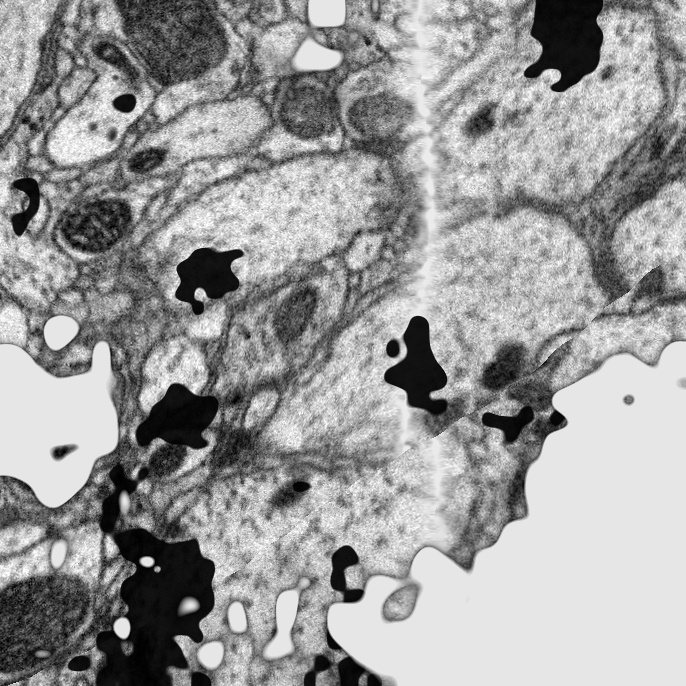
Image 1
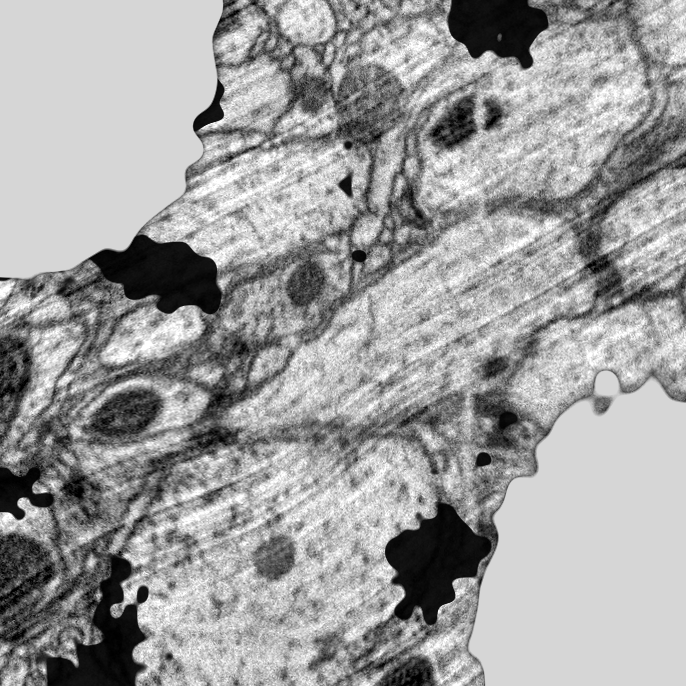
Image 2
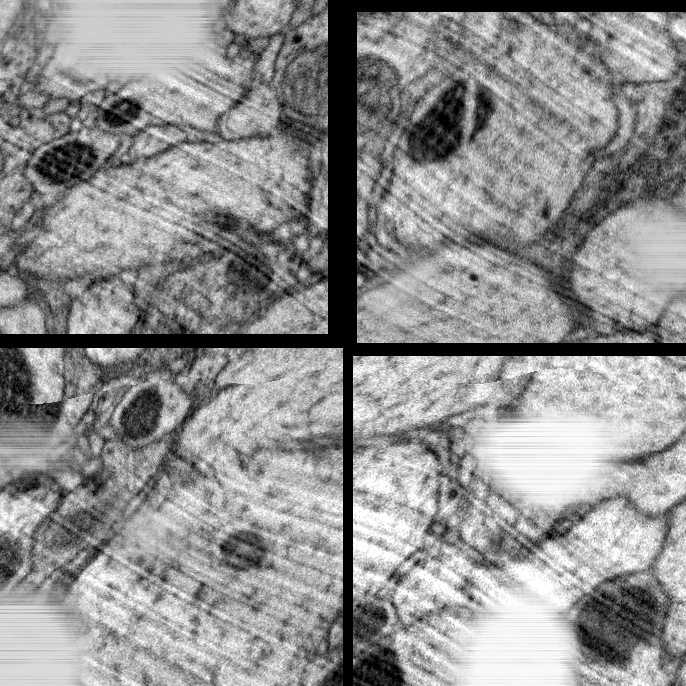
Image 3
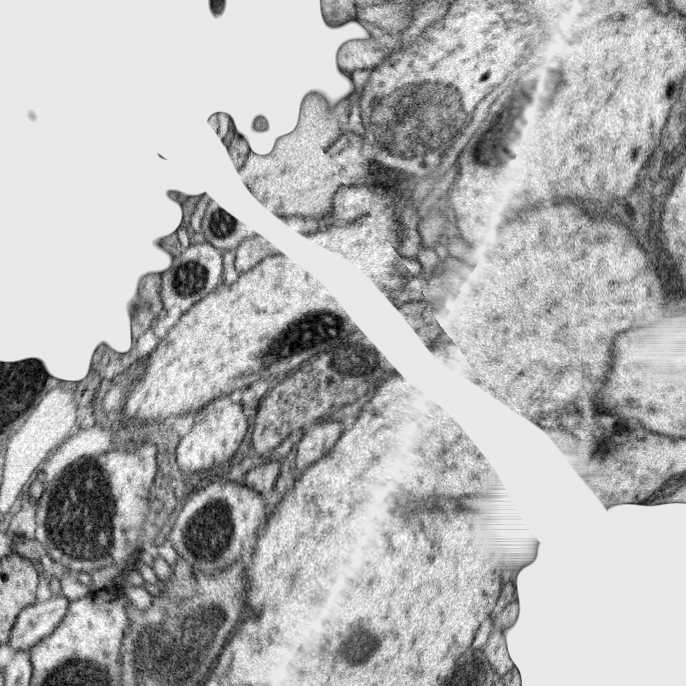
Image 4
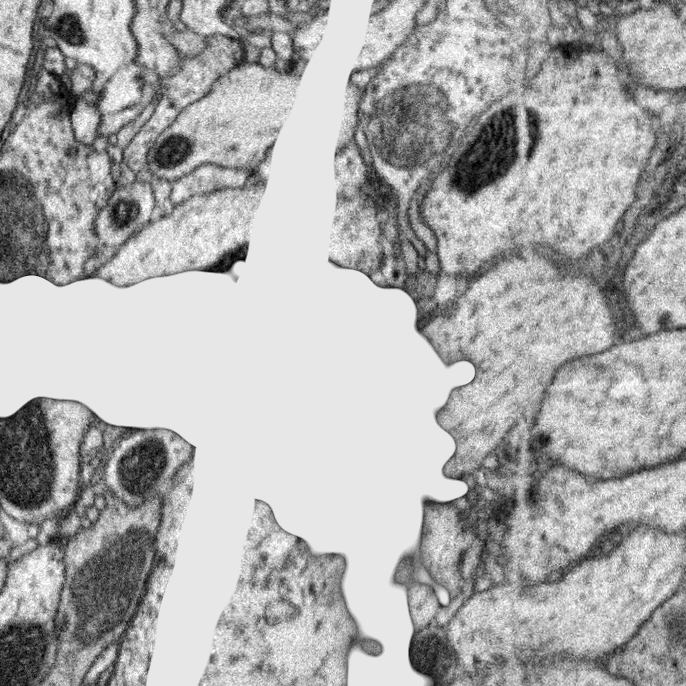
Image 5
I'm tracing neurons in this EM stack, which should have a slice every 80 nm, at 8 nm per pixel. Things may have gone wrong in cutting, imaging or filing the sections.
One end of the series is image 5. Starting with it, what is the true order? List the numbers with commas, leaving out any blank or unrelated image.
5, 4, 3, 2, 1

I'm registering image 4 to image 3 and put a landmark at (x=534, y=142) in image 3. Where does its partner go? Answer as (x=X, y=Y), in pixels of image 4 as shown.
(x=618, y=82)

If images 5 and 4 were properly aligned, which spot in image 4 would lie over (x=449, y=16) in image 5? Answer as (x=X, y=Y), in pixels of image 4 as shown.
(x=458, y=9)

